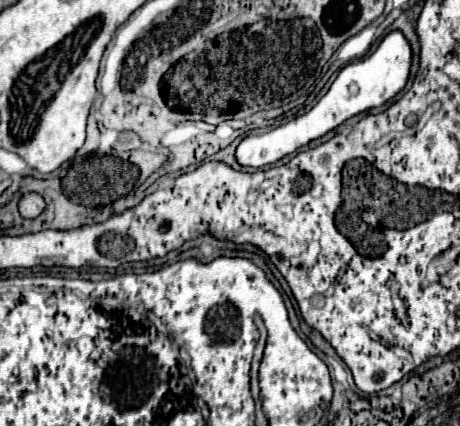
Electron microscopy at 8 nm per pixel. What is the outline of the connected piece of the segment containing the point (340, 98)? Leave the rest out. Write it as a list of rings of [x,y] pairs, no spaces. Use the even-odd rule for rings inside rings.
[[[391,31],[377,47],[377,51],[373,51],[371,55],[353,61],[349,65],[345,65],[337,79],[333,81],[333,85],[329,87],[329,91],[319,99],[319,103],[305,115],[283,123],[267,133],[261,135],[249,135],[245,137],[239,147],[235,149],[235,159],[239,165],[245,167],[263,167],[269,163],[279,161],[281,157],[297,151],[299,147],[307,145],[313,139],[323,137],[325,133],[333,131],[335,127],[339,127],[343,121],[347,121],[353,115],[359,115],[363,111],[369,111],[373,107],[381,107],[383,103],[387,103],[389,99],[393,99],[407,83],[409,79],[409,69],[411,69],[411,47],[407,43],[407,39],[403,37],[401,31]]]

